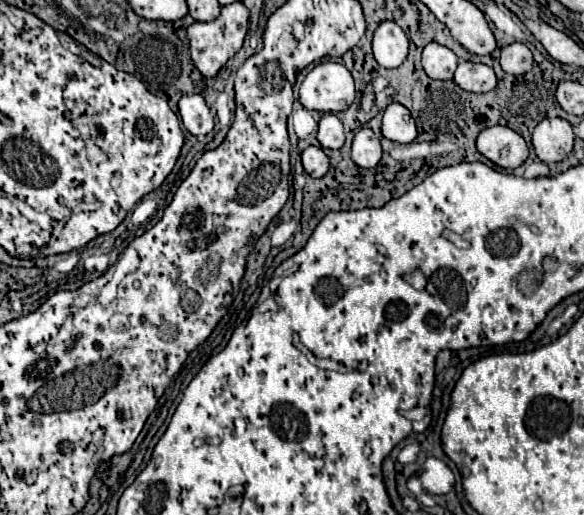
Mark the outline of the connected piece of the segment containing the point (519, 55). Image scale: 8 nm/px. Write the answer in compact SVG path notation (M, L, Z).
M511 43L501 51L501 69L509 75L523 75L533 67L533 57L527 45Z

